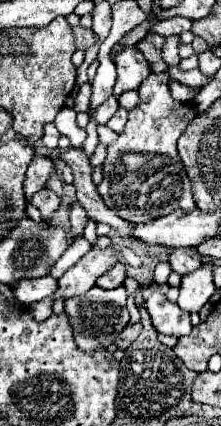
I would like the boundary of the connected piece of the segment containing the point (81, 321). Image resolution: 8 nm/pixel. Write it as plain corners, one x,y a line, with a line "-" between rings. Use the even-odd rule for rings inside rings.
93,286
87,294
65,300
65,314
69,316
75,344
83,352
93,352
97,348
103,348
103,344
107,348
125,330
125,326
129,322
129,312
125,308
125,300
127,300
125,286
117,286
113,290
103,290
99,286
-
103,332
105,332
105,342
103,342

